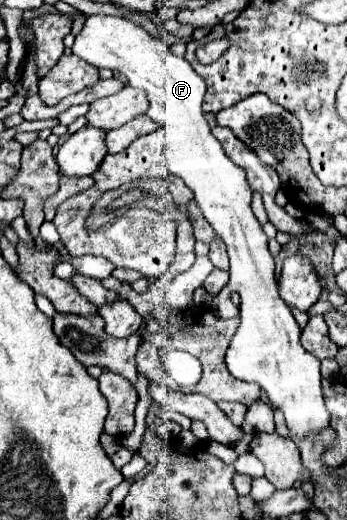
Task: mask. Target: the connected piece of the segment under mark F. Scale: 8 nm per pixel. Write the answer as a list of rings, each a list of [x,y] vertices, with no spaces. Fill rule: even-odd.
[[[86,16],[72,52],[96,68],[124,74],[128,86],[146,90],[150,100],[146,114],[164,130],[166,168],[194,192],[194,200],[202,208],[204,218],[228,246],[230,280],[212,301],[213,312],[229,319],[239,314],[231,294],[240,294],[240,326],[226,352],[228,372],[238,380],[258,384],[268,394],[270,404],[284,414],[288,430],[298,440],[330,428],[330,412],[322,394],[320,360],[302,348],[298,322],[278,294],[274,258],[268,252],[268,238],[252,214],[252,192],[248,190],[246,174],[224,154],[204,118],[202,100],[206,82],[184,58],[174,56],[160,38],[124,16]]]

